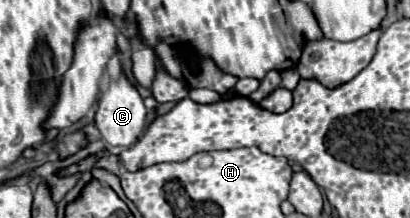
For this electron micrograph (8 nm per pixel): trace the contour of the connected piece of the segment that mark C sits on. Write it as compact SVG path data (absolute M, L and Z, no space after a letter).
M121 75L99 97L99 109L97 109L97 115L95 115L95 127L99 129L101 137L105 137L105 141L111 147L133 147L139 141L139 137L143 135L145 125L147 125L147 109L143 105L143 99L137 93L137 89L127 81L127 77Z

